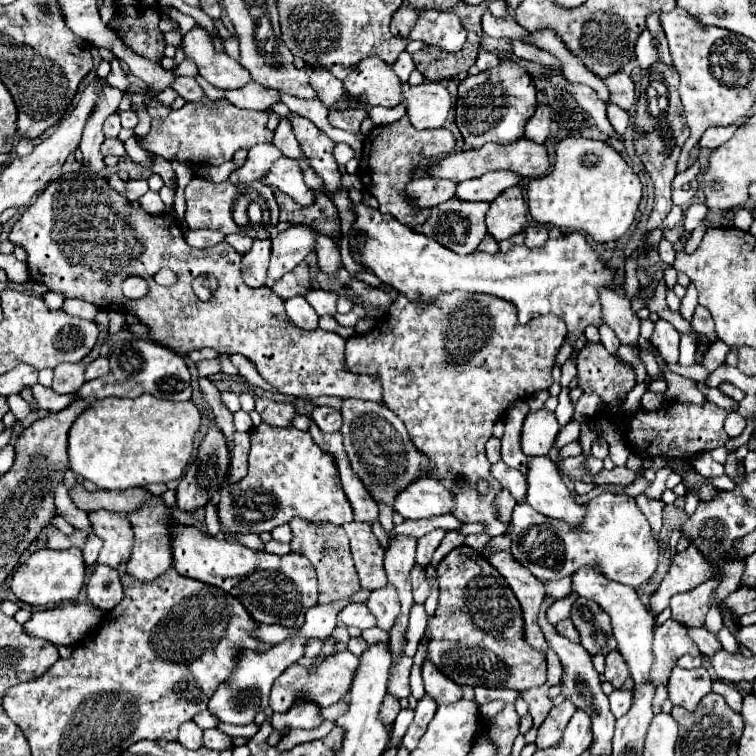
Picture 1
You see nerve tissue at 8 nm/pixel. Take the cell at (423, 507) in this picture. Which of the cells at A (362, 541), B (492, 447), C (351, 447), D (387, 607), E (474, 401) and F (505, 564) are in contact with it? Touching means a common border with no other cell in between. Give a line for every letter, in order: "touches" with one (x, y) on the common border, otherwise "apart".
A: apart
B: apart
C: touches (408, 486)
D: apart
E: touches (449, 492)
F: apart

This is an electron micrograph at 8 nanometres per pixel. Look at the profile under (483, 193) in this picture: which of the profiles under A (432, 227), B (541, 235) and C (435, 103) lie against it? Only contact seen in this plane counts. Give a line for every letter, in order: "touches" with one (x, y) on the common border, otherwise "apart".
A: touches (471, 200)
B: apart
C: apart

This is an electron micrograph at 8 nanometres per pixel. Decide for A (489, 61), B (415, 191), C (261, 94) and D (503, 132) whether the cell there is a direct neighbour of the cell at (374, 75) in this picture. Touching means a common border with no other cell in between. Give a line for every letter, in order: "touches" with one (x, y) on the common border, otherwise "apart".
A: apart
B: apart
C: apart
D: apart

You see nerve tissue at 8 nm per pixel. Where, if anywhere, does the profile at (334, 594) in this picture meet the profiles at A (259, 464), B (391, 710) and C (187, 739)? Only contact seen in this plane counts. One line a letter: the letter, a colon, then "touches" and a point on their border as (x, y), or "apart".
A: touches (314, 522)
B: apart
C: apart

